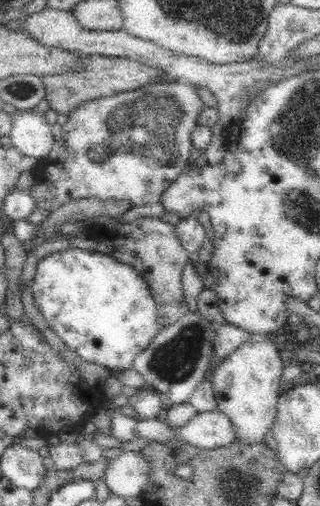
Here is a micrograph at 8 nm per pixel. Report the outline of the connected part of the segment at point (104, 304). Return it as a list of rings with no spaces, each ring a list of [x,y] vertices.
[[[70,247],[66,250],[56,251],[49,253],[38,263],[36,267],[36,275],[34,275],[33,281],[30,283],[31,292],[35,299],[35,305],[42,311],[46,321],[50,327],[56,332],[58,337],[68,346],[68,349],[76,351],[78,355],[84,361],[90,363],[98,363],[111,370],[113,373],[117,373],[126,369],[130,369],[133,364],[134,358],[142,351],[145,350],[150,342],[155,338],[155,335],[159,332],[162,326],[158,321],[157,307],[155,306],[155,299],[153,298],[150,288],[147,283],[140,277],[140,274],[134,270],[130,265],[122,263],[110,255],[104,253],[80,249],[76,247]]]

